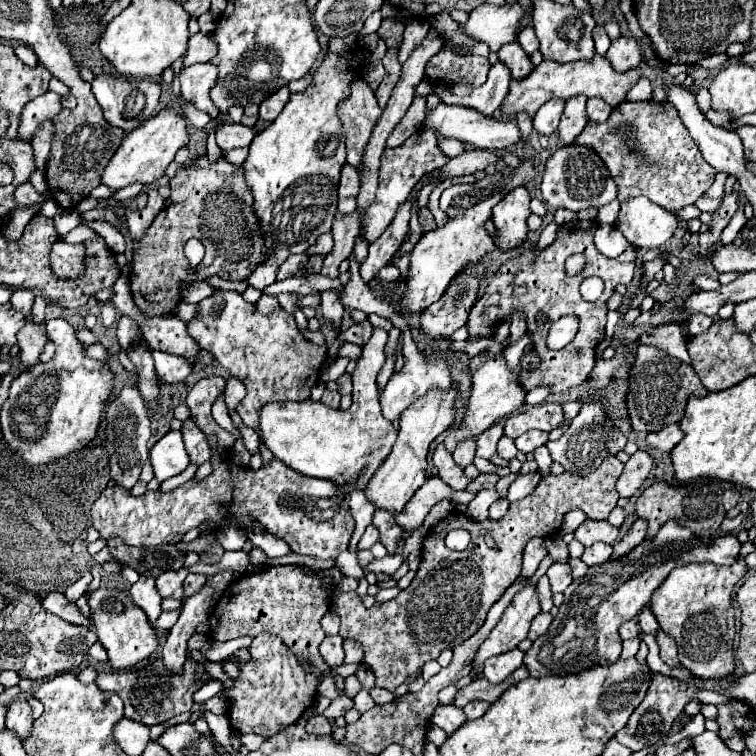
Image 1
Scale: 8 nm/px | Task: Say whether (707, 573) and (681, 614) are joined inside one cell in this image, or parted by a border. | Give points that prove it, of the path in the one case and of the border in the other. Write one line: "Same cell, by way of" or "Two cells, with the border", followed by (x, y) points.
Same cell, by way of (703, 581), (692, 586)

